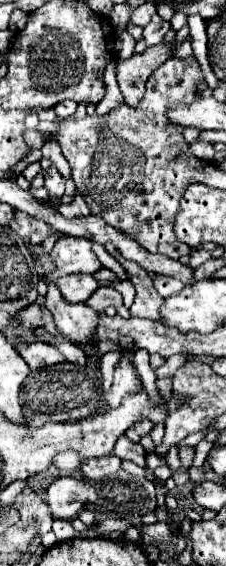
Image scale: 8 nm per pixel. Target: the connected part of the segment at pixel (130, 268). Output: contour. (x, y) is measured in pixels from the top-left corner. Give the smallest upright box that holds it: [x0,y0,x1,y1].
[105,242,163,320]

